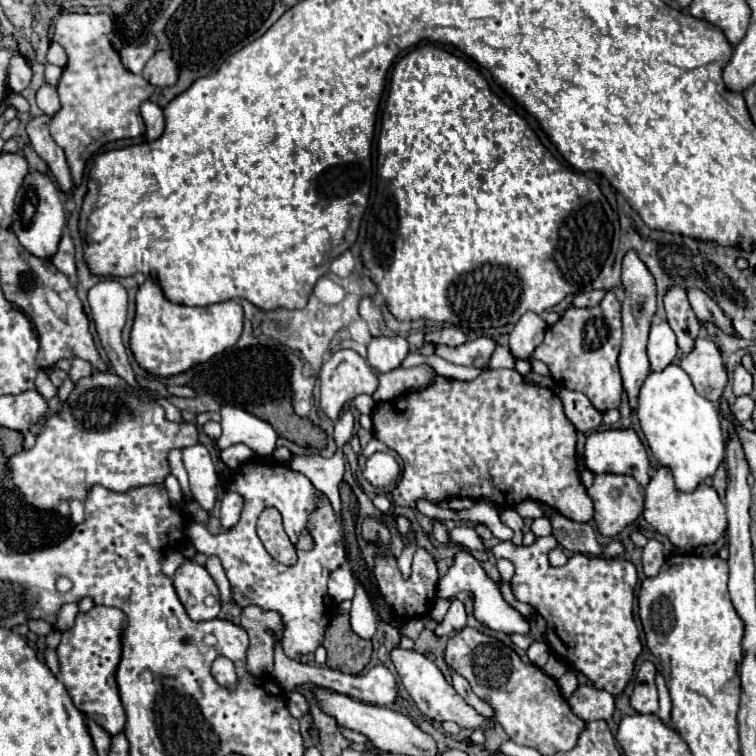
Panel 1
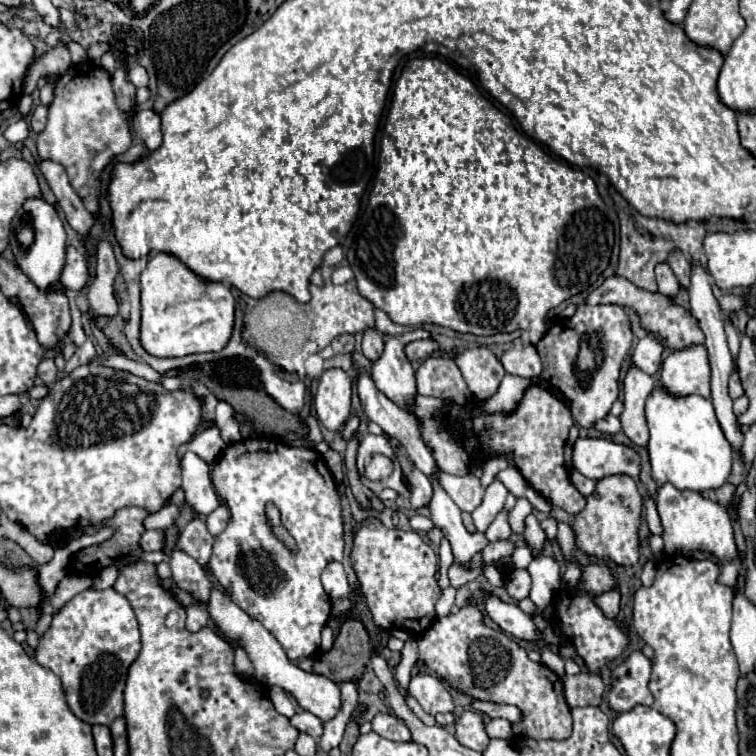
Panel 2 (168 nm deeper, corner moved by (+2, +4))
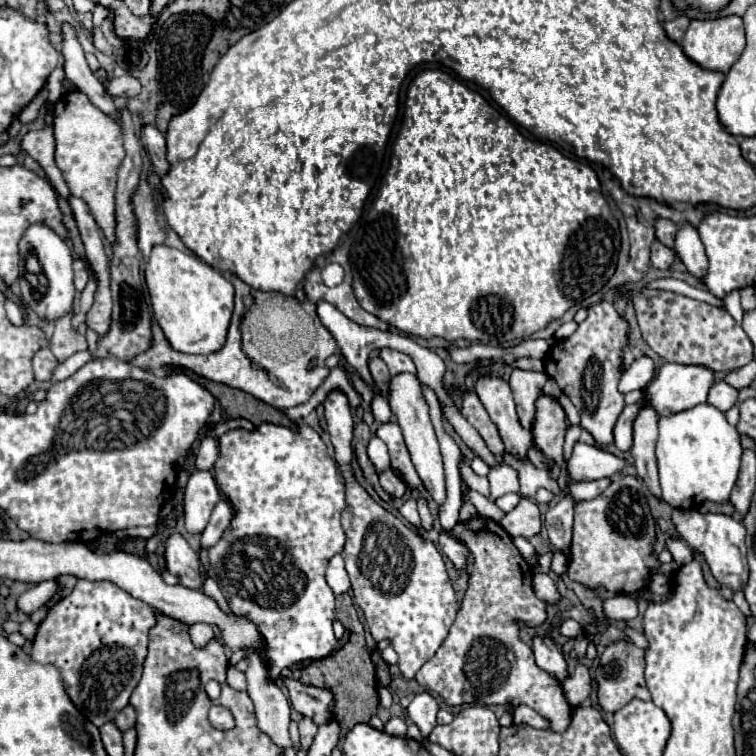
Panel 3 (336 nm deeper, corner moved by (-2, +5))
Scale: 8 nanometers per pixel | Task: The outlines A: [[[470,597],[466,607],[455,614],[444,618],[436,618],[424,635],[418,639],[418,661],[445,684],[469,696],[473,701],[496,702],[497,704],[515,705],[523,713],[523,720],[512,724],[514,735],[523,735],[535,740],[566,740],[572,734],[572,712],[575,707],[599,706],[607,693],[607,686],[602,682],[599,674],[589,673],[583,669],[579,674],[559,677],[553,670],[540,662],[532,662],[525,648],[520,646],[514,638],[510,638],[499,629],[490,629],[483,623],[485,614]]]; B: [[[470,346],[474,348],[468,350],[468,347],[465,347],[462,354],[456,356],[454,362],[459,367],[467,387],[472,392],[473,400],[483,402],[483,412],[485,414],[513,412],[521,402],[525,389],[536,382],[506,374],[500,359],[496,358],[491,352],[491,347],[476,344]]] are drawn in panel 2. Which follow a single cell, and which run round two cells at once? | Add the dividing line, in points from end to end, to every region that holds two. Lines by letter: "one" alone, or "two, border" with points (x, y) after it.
A: two, border (562, 677), (562, 692), (565, 702), (570, 709)
B: two, border (506, 374), (493, 395), (483, 402)

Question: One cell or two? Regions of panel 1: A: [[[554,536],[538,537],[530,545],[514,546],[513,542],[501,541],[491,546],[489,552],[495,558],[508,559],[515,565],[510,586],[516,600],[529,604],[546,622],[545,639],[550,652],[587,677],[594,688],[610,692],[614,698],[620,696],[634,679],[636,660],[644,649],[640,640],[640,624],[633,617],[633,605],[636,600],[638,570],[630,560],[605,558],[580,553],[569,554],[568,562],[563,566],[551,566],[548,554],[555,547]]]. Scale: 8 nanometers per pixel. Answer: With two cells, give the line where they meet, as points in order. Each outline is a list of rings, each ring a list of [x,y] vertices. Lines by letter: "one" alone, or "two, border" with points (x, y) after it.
A: one

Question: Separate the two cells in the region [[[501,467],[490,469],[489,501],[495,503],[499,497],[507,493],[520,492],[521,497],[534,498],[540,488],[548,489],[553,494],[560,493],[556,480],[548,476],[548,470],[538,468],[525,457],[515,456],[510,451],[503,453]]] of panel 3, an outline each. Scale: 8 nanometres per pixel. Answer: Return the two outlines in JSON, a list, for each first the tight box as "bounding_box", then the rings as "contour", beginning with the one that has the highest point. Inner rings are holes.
[{"bounding_box":[502,451,560,498],"contour":[[[506,451],[502,461],[502,464],[512,467],[517,473],[521,497],[534,498],[540,488],[548,489],[555,495],[560,493],[560,486],[548,476],[548,470],[535,467],[527,456],[518,457]]]},{"bounding_box":[488,464,520,503],"contour":[[[502,464],[497,469],[490,469],[488,481],[490,484],[488,499],[492,503],[507,493],[520,492],[517,473],[507,465]]]}]

